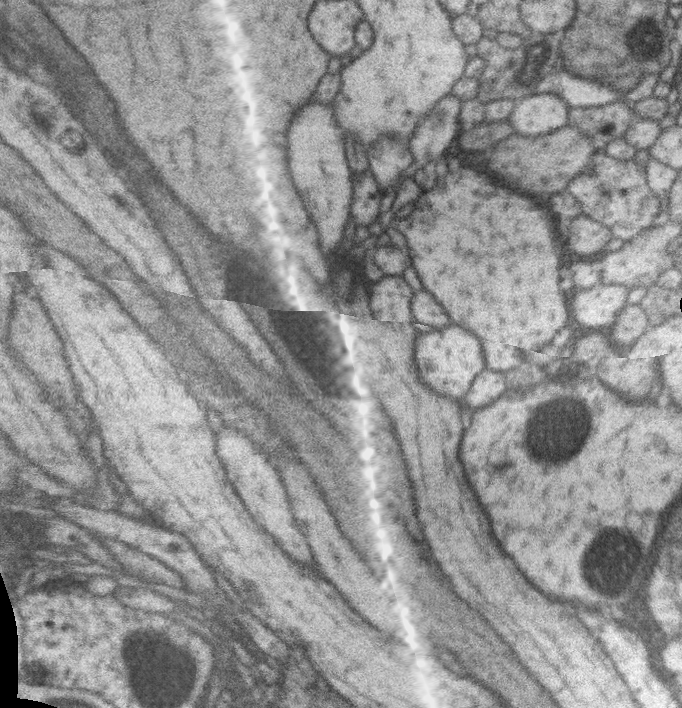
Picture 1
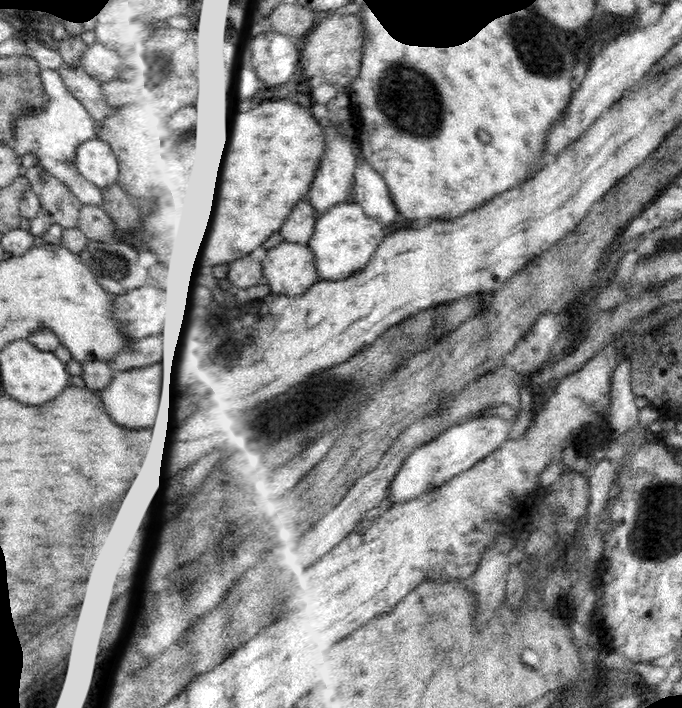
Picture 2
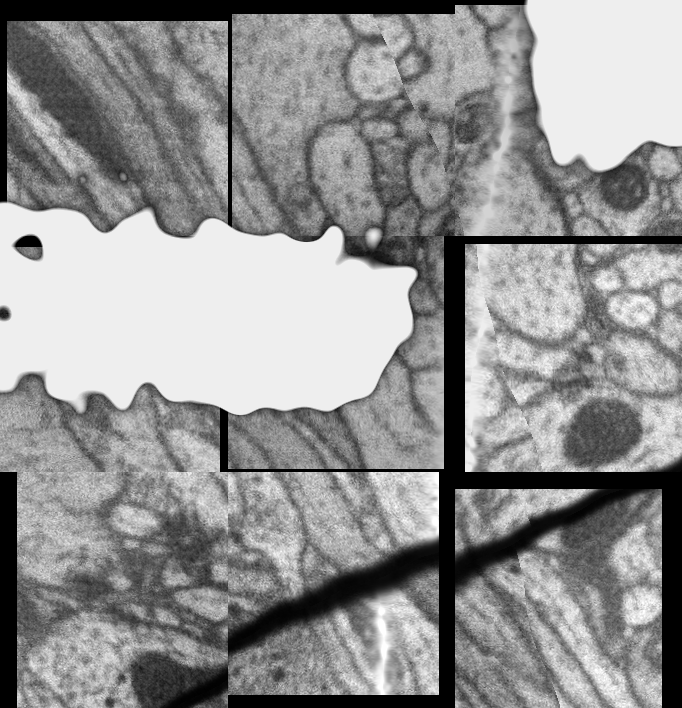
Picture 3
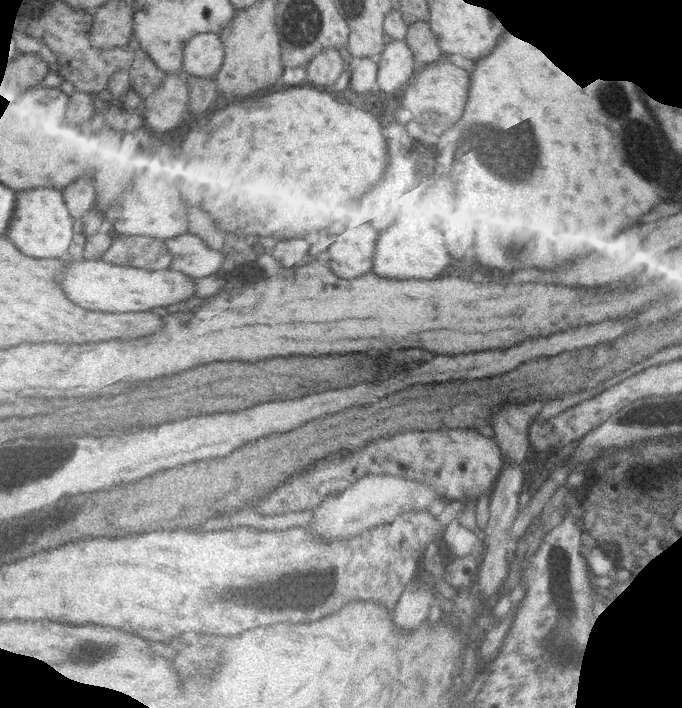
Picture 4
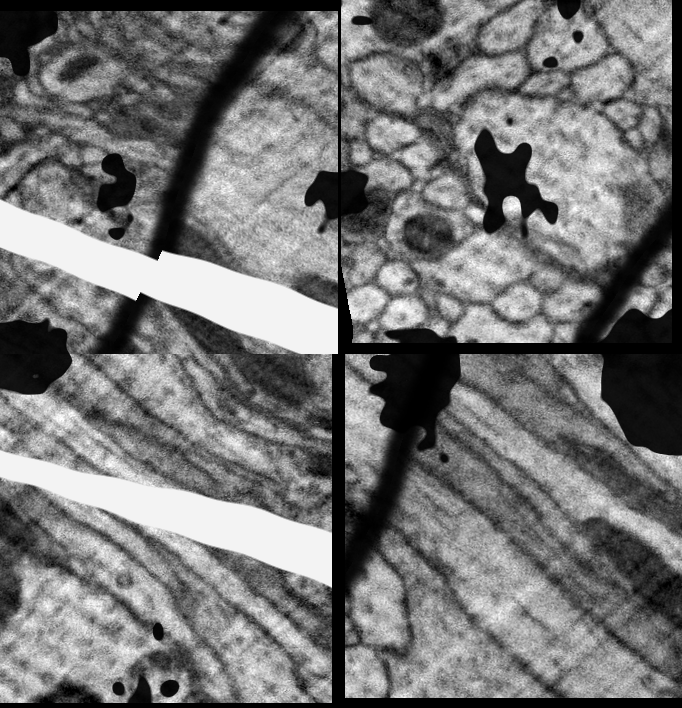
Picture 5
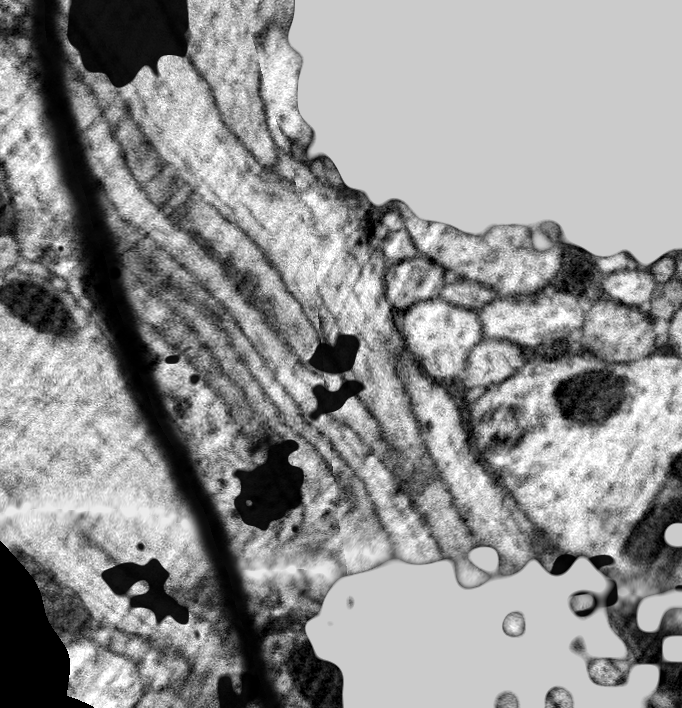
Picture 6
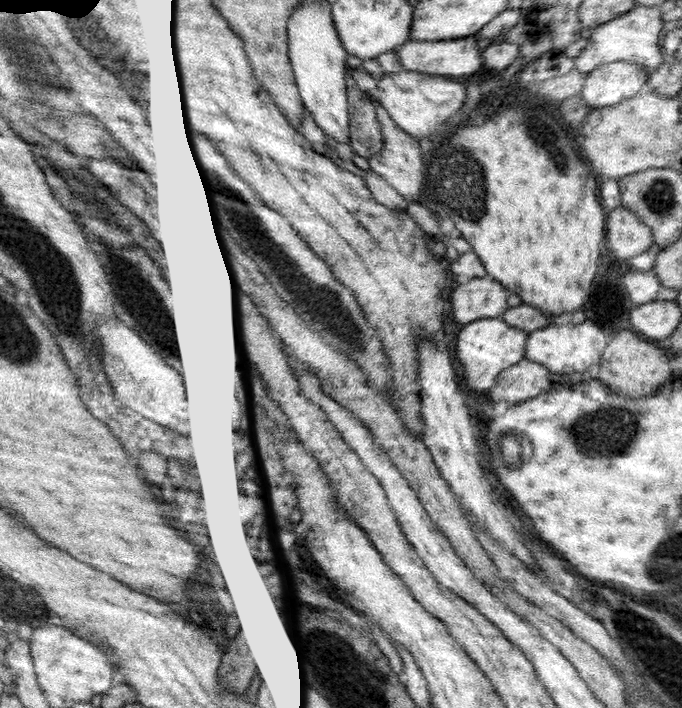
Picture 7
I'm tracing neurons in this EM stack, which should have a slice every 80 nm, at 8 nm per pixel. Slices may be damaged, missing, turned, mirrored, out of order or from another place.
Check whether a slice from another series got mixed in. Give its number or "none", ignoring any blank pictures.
none

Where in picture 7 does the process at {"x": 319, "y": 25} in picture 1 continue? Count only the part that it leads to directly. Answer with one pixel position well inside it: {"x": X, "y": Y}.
{"x": 365, "y": 24}

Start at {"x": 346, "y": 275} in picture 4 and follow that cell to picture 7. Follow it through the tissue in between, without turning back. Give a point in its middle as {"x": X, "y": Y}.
{"x": 471, "y": 301}

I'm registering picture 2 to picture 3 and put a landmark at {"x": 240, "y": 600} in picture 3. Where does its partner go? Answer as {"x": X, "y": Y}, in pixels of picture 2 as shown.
{"x": 570, "y": 423}

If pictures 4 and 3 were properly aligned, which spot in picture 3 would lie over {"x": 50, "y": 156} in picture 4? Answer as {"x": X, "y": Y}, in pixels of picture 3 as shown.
{"x": 446, "y": 21}

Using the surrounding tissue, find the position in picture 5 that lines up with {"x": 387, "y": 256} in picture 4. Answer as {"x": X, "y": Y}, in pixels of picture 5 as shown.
{"x": 591, "y": 46}

